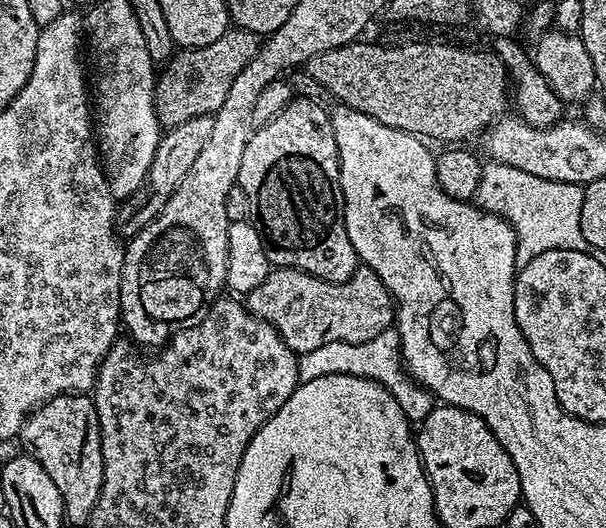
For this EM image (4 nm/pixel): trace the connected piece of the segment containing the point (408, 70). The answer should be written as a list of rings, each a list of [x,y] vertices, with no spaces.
[[[358,40],[348,42],[339,48],[331,48],[327,52],[319,52],[315,56],[305,59],[303,70],[309,73],[309,78],[313,82],[318,82],[325,90],[330,90],[337,97],[336,101],[342,106],[349,106],[355,112],[363,112],[367,116],[371,116],[375,120],[379,120],[379,124],[387,124],[387,128],[399,128],[408,134],[415,134],[422,139],[430,140],[434,138],[437,142],[445,142],[441,144],[461,144],[464,138],[480,135],[482,130],[486,130],[493,123],[493,119],[500,118],[506,113],[505,110],[505,86],[507,90],[507,71],[505,65],[501,63],[496,53],[485,50],[468,50],[465,46],[448,46],[445,42],[405,42],[402,46],[380,46],[377,42],[365,42],[366,40]]]

